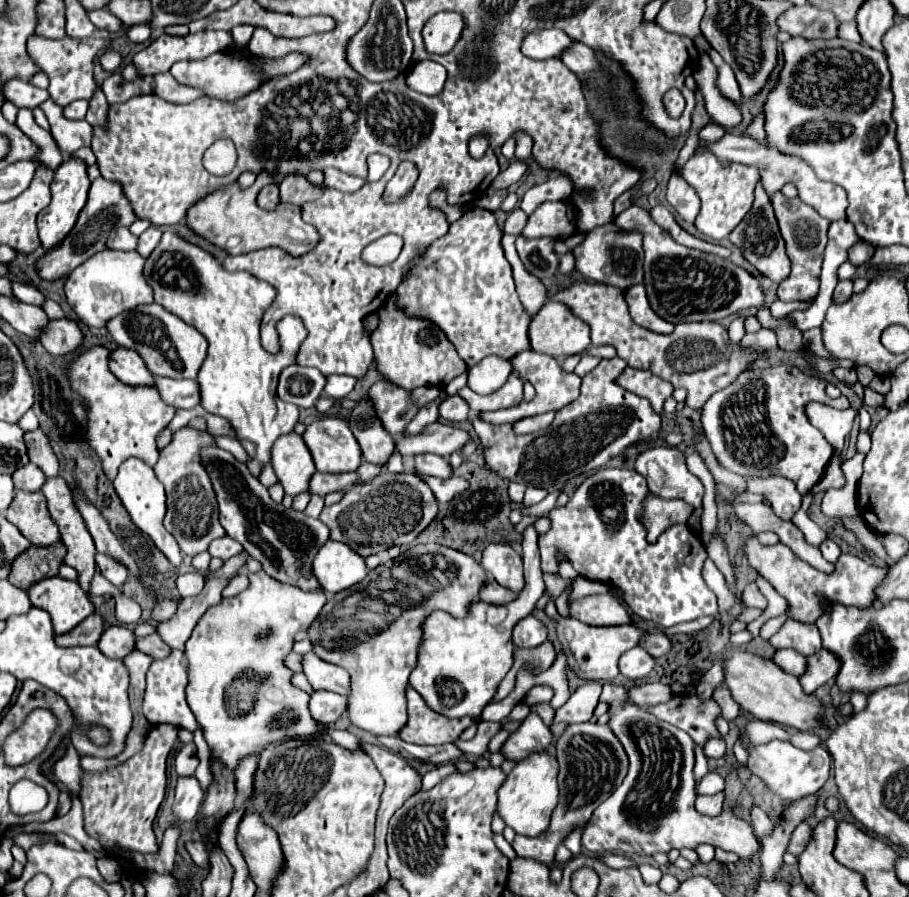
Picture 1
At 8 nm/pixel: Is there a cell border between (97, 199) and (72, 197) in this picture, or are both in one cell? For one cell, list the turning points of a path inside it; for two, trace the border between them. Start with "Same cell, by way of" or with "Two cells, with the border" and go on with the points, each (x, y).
Two cells, with the border (46, 250), (54, 249), (58, 244), (61, 244), (62, 240), (70, 233), (70, 230), (74, 229), (79, 211), (86, 205), (91, 181)

